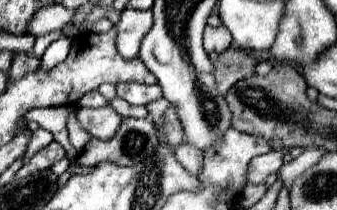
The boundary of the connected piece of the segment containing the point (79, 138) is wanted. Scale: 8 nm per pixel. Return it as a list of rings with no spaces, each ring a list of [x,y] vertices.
[[[71,112],[69,116],[69,122],[67,122],[67,128],[69,128],[69,140],[73,144],[73,148],[79,152],[81,148],[85,148],[85,144],[89,142],[89,134],[75,122],[75,112]]]

